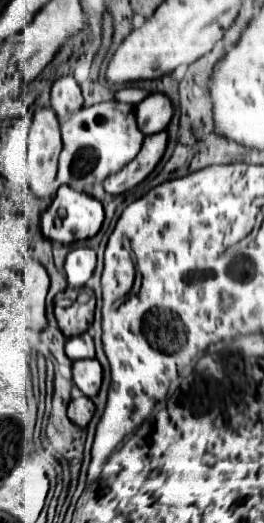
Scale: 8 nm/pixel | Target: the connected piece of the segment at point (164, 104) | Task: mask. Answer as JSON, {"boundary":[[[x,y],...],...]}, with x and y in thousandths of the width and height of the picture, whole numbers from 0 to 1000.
{"boundary":[[[606,176],[553,184],[515,207],[523,245],[553,260],[629,249],[652,222],[659,222],[659,199],[629,180],[606,180]]]}

